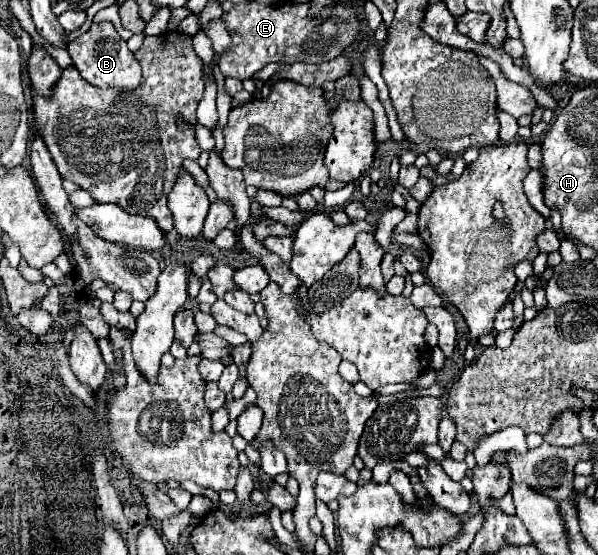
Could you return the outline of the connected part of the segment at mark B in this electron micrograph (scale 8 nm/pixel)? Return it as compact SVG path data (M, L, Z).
M111 22L91 24L91 28L85 34L81 34L73 42L69 42L67 50L73 58L73 66L81 72L81 76L85 80L89 80L95 86L101 86L101 88L109 88L109 86L135 88L141 82L141 66Z

